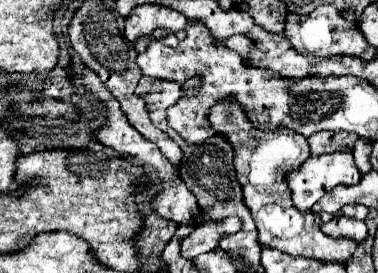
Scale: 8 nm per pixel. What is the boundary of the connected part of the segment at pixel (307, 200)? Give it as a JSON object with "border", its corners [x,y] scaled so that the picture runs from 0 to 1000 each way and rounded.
{"border":[[[878,557],[852,571],[820,571],[788,630],[762,637],[757,674],[772,696],[778,755],[794,777],[815,777],[857,703],[873,703],[894,674],[947,674],[952,630],[937,601],[931,557]]]}

